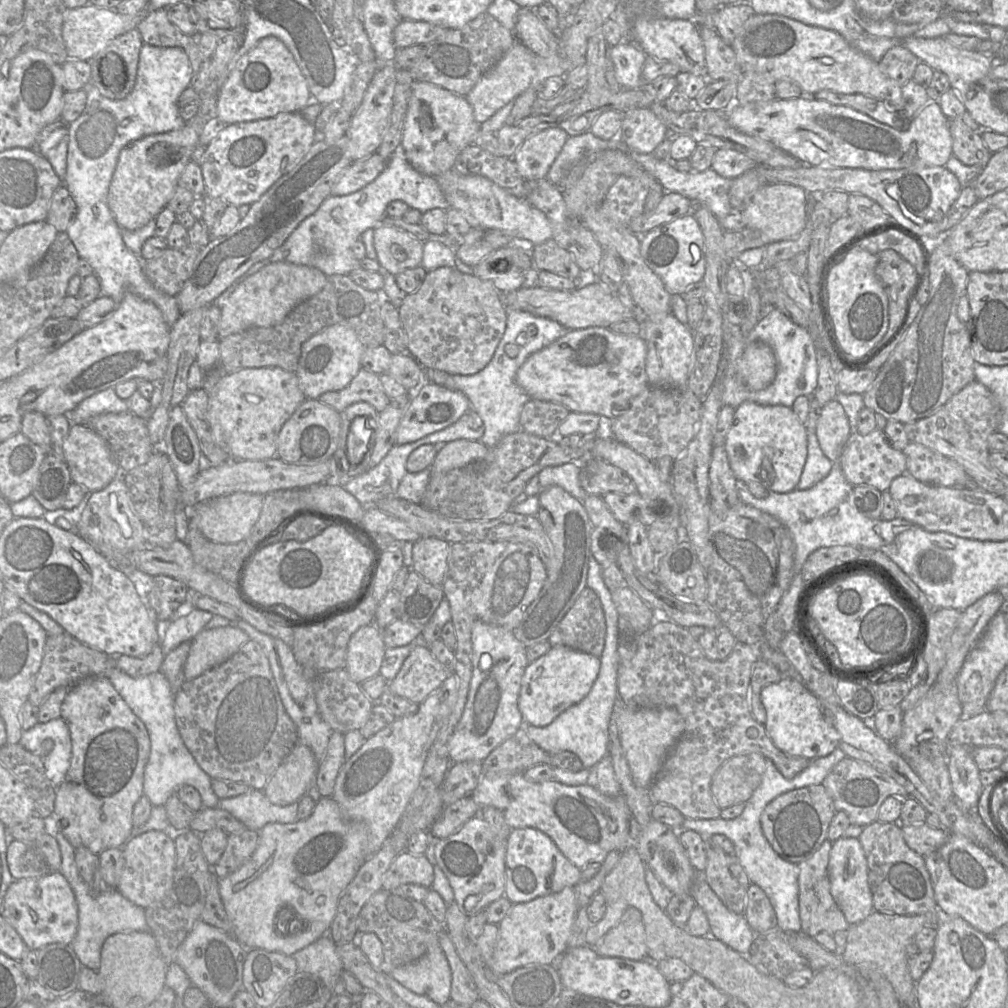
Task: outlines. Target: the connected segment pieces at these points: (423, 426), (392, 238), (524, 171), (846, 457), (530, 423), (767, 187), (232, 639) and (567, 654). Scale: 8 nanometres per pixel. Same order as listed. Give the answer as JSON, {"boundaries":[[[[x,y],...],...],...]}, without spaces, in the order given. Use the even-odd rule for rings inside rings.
{"boundaries":[[[[424,382],[414,392],[410,392],[410,405],[396,429],[395,442],[397,445],[415,442],[452,425],[470,409],[470,401],[463,392]]],[[[381,224],[374,230],[377,261],[392,275],[421,265],[424,242],[401,228]]],[[[547,128],[527,138],[513,155],[521,176],[534,182],[546,178],[568,136],[561,128]]],[[[875,429],[867,435],[853,433],[844,446],[839,462],[846,480],[853,486],[868,484],[879,491],[888,490],[892,480],[906,472],[906,457],[894,449],[883,430]]],[[[530,399],[524,404],[520,415],[520,429],[535,436],[553,439],[557,428],[570,411],[563,405]]],[[[765,183],[754,194],[748,207],[743,211],[746,228],[759,230],[768,239],[768,243],[796,238],[807,223],[806,191],[789,183]]],[[[231,626],[201,630],[191,640],[190,650],[184,665],[185,680],[194,679],[204,672],[221,664],[234,653],[236,653],[241,648],[241,646],[249,640],[249,636],[244,631]]],[[[555,646],[525,668],[518,698],[524,725],[545,727],[587,696],[600,670],[600,657],[566,646]]]]}

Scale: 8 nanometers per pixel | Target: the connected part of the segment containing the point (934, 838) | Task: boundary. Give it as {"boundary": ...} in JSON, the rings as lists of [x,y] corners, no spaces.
{"boundary":[[[926,823],[902,826],[901,829],[906,844],[923,857],[942,847],[950,834],[945,829],[934,829]]]}

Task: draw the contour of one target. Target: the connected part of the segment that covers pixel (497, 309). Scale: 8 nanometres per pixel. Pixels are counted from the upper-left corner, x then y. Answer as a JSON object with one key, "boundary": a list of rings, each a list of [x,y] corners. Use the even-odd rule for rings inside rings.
{"boundary":[[[443,266],[428,271],[421,286],[416,291],[406,294],[401,305],[398,307],[400,320],[407,335],[408,353],[413,356],[424,369],[442,370],[449,374],[459,375],[473,375],[478,373],[491,361],[505,332],[507,312],[502,304],[501,293],[502,292],[500,292],[491,281],[480,279],[473,274],[462,273],[456,267]]]}

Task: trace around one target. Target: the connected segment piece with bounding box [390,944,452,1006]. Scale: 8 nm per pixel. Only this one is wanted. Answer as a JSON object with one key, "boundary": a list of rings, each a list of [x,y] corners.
{"boundary":[[[439,944],[431,946],[419,959],[395,968],[390,977],[440,1006],[450,1000],[452,974]]]}

